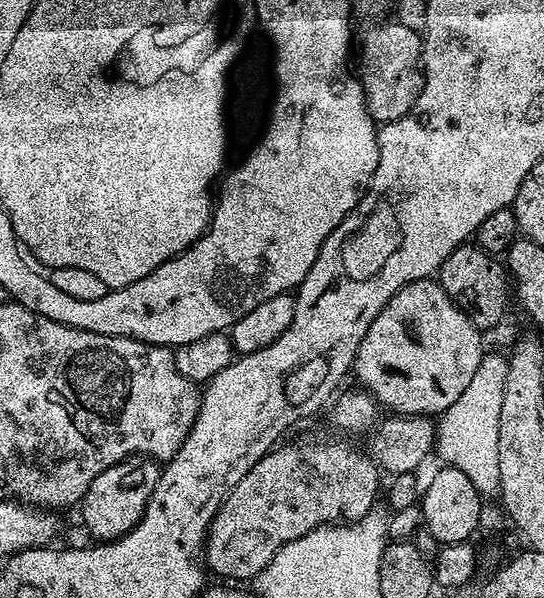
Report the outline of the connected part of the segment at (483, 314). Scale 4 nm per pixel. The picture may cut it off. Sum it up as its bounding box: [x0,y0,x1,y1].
[438,244,510,332]

